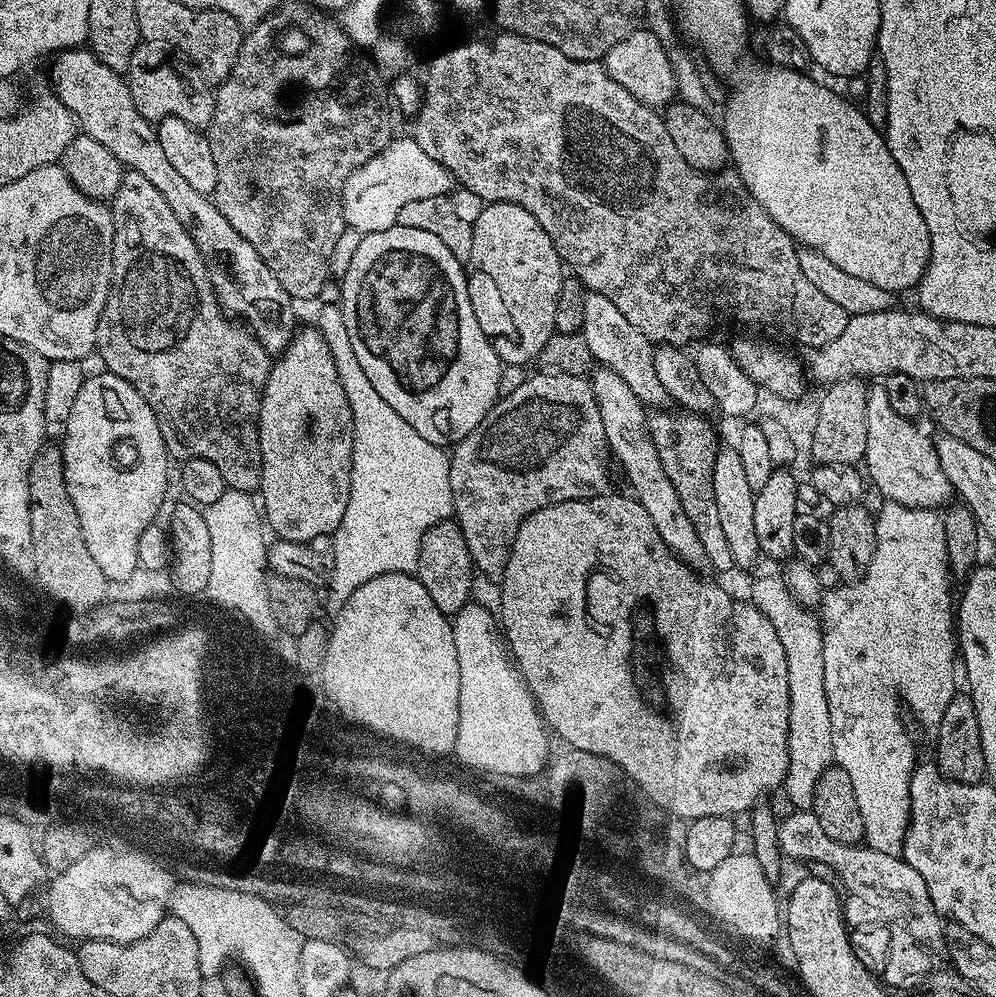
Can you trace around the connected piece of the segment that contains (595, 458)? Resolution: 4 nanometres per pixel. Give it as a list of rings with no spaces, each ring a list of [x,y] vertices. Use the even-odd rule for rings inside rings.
[[[537,371],[537,376],[529,375],[522,382],[522,386],[514,393],[500,398],[495,406],[486,414],[486,418],[466,438],[462,438],[459,444],[451,449],[450,459],[452,461],[452,477],[450,478],[450,490],[452,491],[452,506],[462,534],[466,538],[466,546],[470,550],[474,561],[474,568],[488,580],[499,582],[504,579],[506,562],[510,558],[510,549],[514,538],[520,529],[520,523],[530,514],[538,511],[538,504],[543,508],[558,502],[570,502],[571,500],[589,500],[595,496],[603,496],[609,491],[608,488],[608,468],[604,465],[604,456],[608,452],[606,442],[606,430],[602,426],[602,414],[598,414],[598,402],[594,398],[594,390],[591,383],[585,377],[571,376],[570,374],[558,374],[557,372]]]

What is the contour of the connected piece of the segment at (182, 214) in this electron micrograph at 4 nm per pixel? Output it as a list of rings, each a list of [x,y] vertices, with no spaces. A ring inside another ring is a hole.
[[[84,46],[61,51],[53,60],[56,61],[52,64],[51,91],[56,93],[62,106],[70,110],[79,131],[94,138],[94,142],[102,142],[102,146],[106,146],[125,169],[142,174],[150,181],[150,186],[154,186],[154,190],[166,198],[170,210],[174,210],[174,218],[182,222],[186,234],[194,238],[205,261],[210,262],[213,285],[220,286],[223,282],[224,264],[234,275],[241,276],[244,282],[274,278],[266,262],[262,262],[258,250],[254,250],[254,246],[250,246],[250,242],[246,242],[242,234],[238,234],[238,230],[234,230],[234,226],[222,218],[222,210],[218,210],[216,201],[194,190],[194,186],[189,186],[178,170],[174,170],[174,165],[167,160],[162,150],[162,142],[158,142],[153,121],[138,114],[134,98],[130,98],[128,81],[121,73],[106,66],[106,62],[102,62]]]

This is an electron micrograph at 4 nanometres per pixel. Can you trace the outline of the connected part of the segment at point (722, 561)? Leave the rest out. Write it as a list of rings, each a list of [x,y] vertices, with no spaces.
[[[693,414],[690,417],[690,444],[660,444],[656,449],[670,482],[674,482],[674,490],[678,490],[678,498],[682,498],[682,506],[686,506],[686,515],[694,522],[694,530],[698,530],[698,539],[702,541],[702,550],[706,550],[709,565],[720,572],[728,572],[733,571],[734,565],[718,518],[718,506],[714,503],[714,458],[718,443],[708,420],[711,419]]]

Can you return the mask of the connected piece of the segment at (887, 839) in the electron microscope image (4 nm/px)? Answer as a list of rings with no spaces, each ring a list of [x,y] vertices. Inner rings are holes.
[[[891,502],[881,503],[880,513],[875,513],[874,519],[876,521],[876,548],[872,550],[873,558],[870,566],[866,570],[866,574],[861,576],[859,580],[851,582],[837,583],[837,588],[832,588],[823,593],[818,605],[818,615],[820,618],[820,629],[822,630],[822,678],[826,682],[826,706],[830,706],[830,730],[832,731],[832,754],[835,763],[842,770],[846,770],[846,774],[850,774],[850,782],[854,782],[854,795],[858,798],[858,811],[862,813],[862,826],[864,827],[863,843],[867,847],[879,850],[882,854],[890,854],[891,856],[900,856],[904,851],[904,839],[906,838],[906,830],[910,822],[910,778],[912,772],[915,770],[918,757],[916,757],[916,748],[912,745],[912,740],[908,737],[908,732],[904,729],[904,724],[900,721],[900,696],[904,696],[906,703],[912,707],[912,712],[924,724],[935,726],[942,722],[942,714],[946,714],[946,706],[950,706],[950,698],[955,696],[958,691],[956,685],[956,668],[958,672],[958,633],[954,627],[954,592],[952,596],[952,588],[948,585],[950,581],[950,573],[948,570],[948,555],[946,554],[946,530],[944,529],[944,518],[939,511],[931,508],[911,508],[910,506],[902,506],[901,504],[894,504]]]

